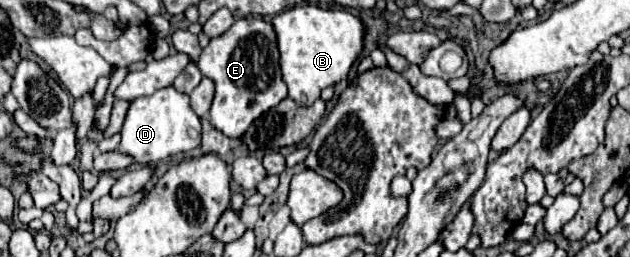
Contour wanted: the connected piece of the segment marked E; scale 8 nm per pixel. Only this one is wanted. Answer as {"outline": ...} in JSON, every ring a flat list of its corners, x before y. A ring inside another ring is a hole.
{"outline":[[263,17,237,19,221,37,211,39,201,53,199,69,215,81,211,123,227,137,241,137,261,113,287,97,287,85,281,77,277,33,271,21]]}

